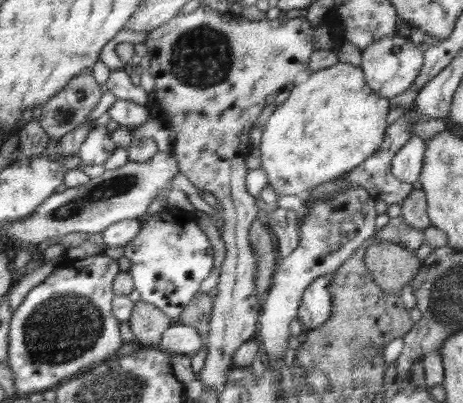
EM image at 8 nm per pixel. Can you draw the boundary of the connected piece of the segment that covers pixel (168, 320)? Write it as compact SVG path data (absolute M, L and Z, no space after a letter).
M138 301L129 320L133 332L148 348L159 347L165 332L173 325L173 318L155 304Z

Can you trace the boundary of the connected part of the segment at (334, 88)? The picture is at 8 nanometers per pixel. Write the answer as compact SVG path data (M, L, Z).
M338 61L333 66L313 71L308 80L294 85L290 96L276 107L263 126L259 149L261 168L269 184L277 194L299 195L346 176L382 146L389 126L389 109L389 98L381 97L366 83L362 68Z

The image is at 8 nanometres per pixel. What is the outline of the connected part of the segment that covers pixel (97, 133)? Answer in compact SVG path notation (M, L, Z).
M96 126L81 148L81 157L90 165L105 165L119 145L106 126Z

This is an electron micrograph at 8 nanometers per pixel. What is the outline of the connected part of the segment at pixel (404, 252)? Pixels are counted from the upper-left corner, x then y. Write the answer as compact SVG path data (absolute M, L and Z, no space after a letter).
M388 241L370 246L365 261L375 279L380 280L380 286L396 295L400 295L402 288L410 284L422 266L422 260L416 257L415 251Z

